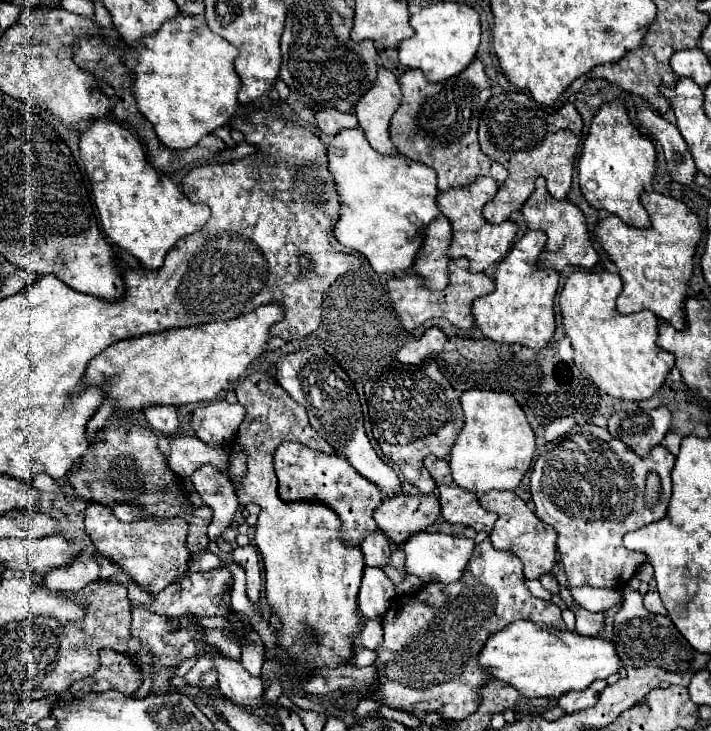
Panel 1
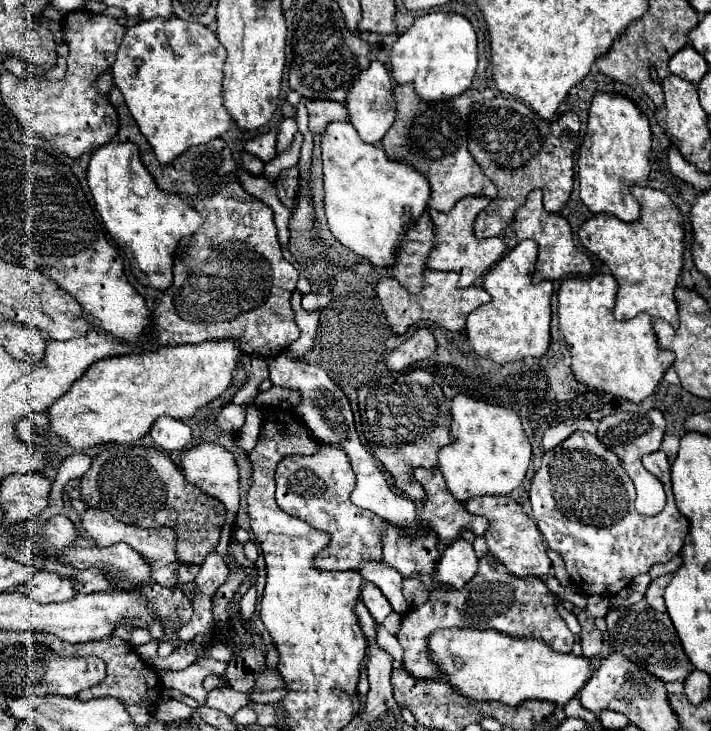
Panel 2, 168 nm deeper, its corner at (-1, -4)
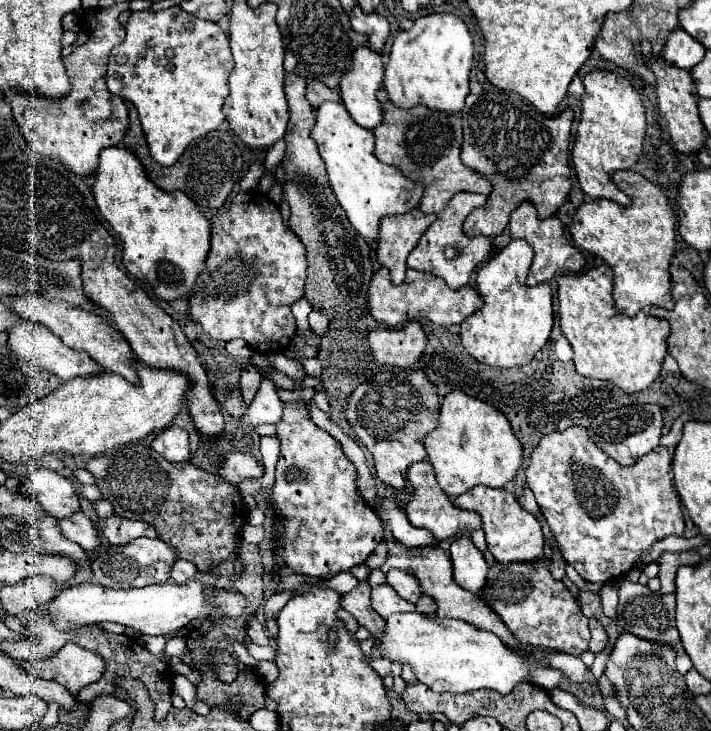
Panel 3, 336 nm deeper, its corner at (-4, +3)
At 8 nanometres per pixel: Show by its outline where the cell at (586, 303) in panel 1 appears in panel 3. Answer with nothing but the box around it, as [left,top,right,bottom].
[558,265,670,393]

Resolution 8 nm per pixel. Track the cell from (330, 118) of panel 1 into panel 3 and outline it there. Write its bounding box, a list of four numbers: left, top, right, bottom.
[306,79,340,107]

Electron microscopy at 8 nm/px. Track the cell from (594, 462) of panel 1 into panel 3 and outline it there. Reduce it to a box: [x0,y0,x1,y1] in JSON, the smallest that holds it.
[526,427,684,583]

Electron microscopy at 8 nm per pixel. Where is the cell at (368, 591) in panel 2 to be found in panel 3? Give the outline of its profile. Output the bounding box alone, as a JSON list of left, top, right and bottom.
[372,585,414,617]

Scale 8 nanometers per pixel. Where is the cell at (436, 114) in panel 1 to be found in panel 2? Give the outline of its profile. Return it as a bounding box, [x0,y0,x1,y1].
[381,84,497,212]

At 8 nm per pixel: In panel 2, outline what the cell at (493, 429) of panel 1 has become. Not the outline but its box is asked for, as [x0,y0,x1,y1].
[439,394,531,502]

